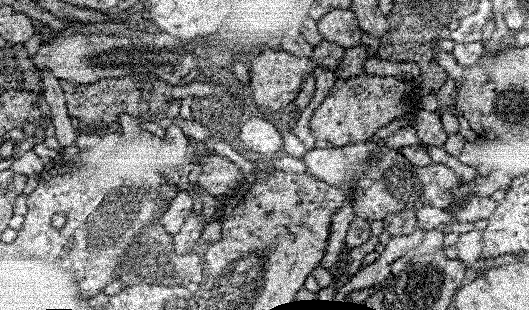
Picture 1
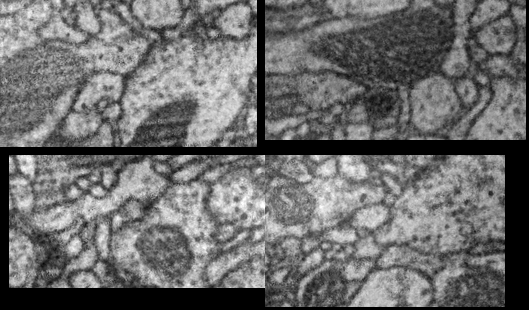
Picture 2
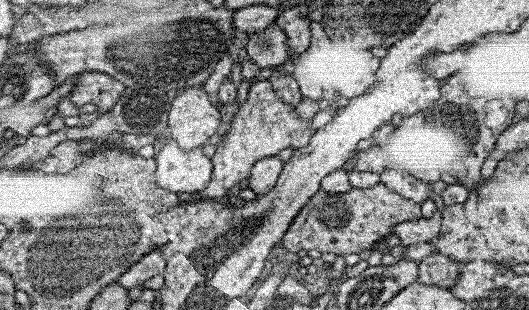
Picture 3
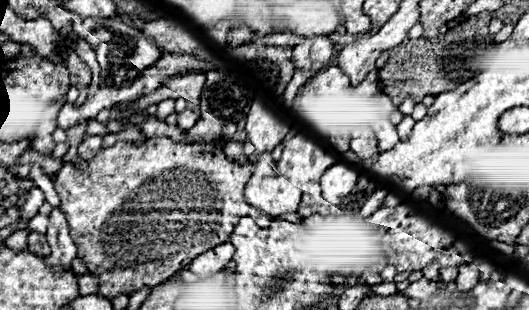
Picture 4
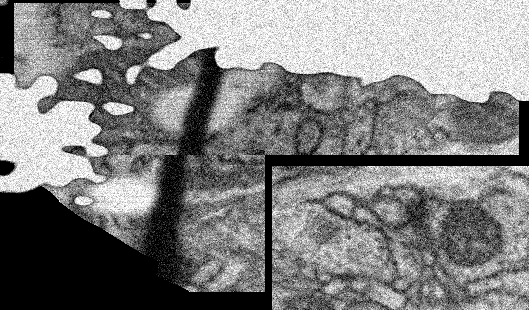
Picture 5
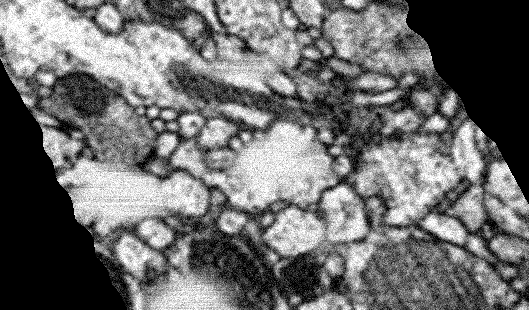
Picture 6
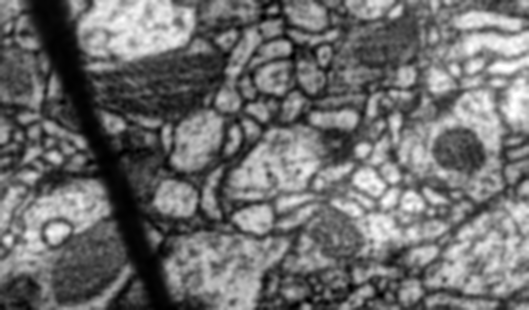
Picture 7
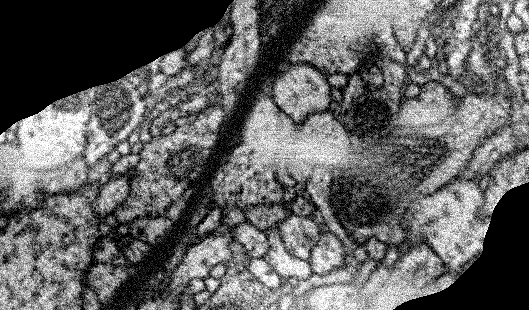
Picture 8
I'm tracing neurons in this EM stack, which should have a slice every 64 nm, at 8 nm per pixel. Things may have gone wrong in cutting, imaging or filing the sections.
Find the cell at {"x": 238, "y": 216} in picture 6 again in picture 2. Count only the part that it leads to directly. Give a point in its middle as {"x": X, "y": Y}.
{"x": 467, "y": 88}

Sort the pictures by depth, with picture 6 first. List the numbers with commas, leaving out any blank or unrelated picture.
6, 4, 5, 3, 8, 2, 7, 1

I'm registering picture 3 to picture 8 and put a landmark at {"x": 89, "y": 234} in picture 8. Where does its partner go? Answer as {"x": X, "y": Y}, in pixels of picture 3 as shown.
{"x": 453, "y": 214}

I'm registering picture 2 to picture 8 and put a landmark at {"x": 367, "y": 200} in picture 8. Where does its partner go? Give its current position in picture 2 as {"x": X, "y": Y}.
{"x": 422, "y": 31}

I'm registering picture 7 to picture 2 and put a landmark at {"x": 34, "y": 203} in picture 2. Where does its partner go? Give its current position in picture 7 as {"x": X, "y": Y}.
{"x": 327, "y": 99}

